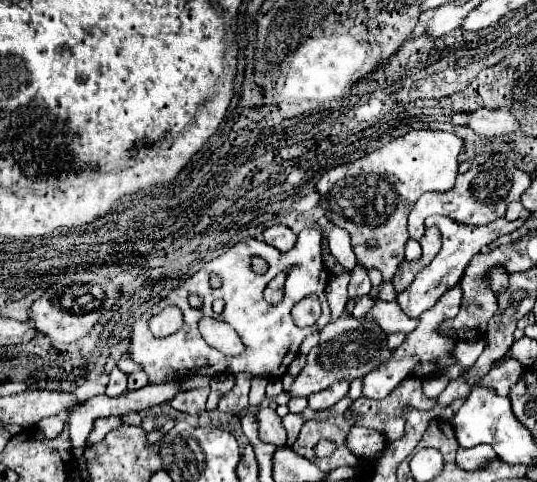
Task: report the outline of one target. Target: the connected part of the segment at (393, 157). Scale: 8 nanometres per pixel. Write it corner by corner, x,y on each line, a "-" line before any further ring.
410,131
402,137
392,139
384,147
372,151
370,155
338,165
330,169
318,183
316,191
320,193
320,207
326,211
328,221
346,229
352,237
358,263
364,267
376,267
382,271
384,279
392,279
398,263
404,261
404,247
410,239
408,235
408,215
418,197
432,189
450,191
458,175
458,155
462,151
462,139
454,133
444,131

